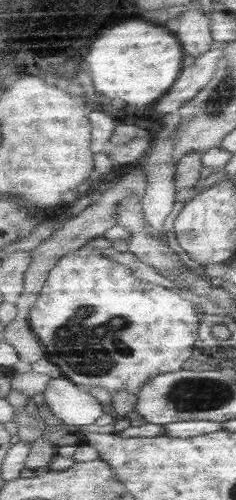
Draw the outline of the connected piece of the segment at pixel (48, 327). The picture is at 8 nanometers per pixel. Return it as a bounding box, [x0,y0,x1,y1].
[30,246,200,395]

